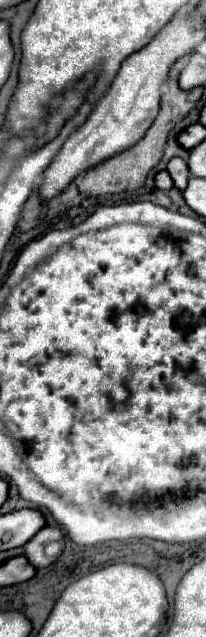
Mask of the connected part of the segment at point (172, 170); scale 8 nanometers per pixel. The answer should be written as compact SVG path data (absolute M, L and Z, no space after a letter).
M173 157L167 165L167 171L175 183L175 187L179 191L185 191L187 181L189 181L189 169L187 169L187 161L183 161L181 157Z

